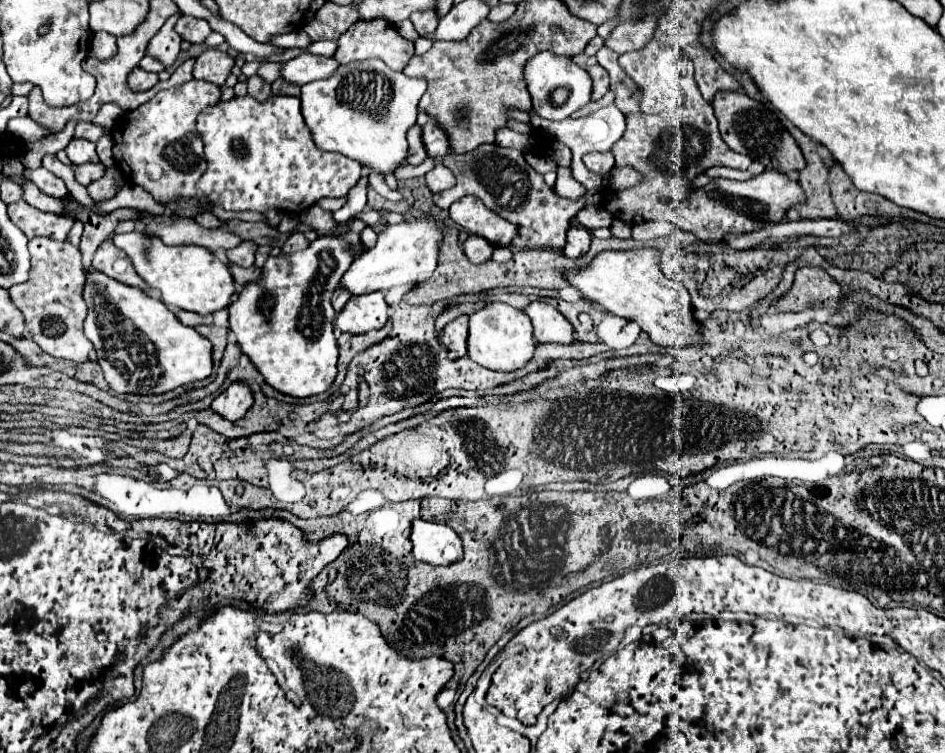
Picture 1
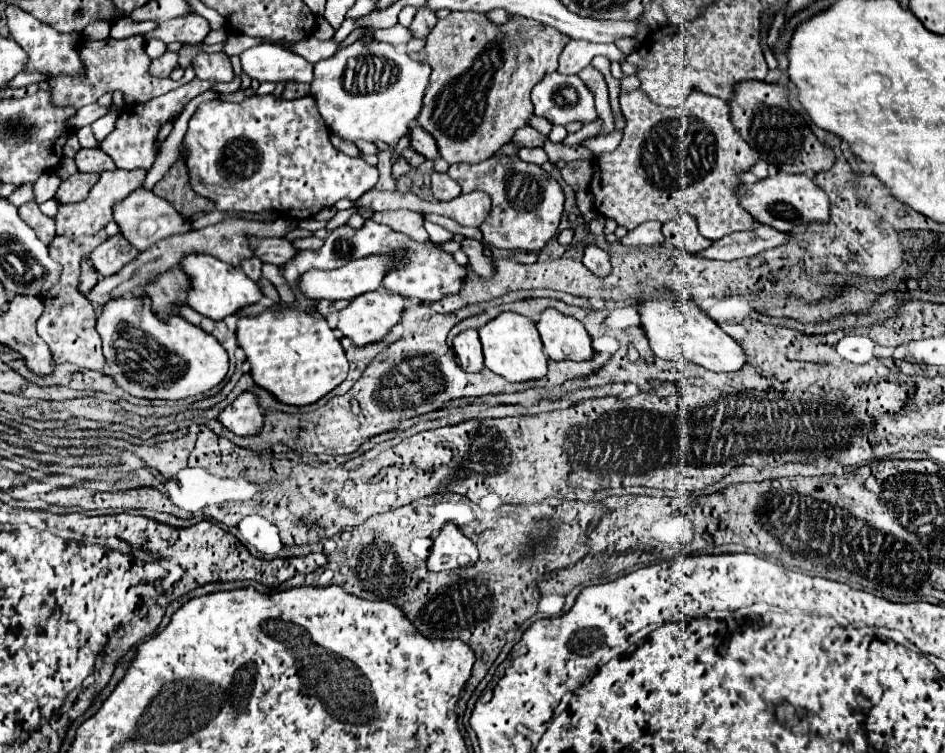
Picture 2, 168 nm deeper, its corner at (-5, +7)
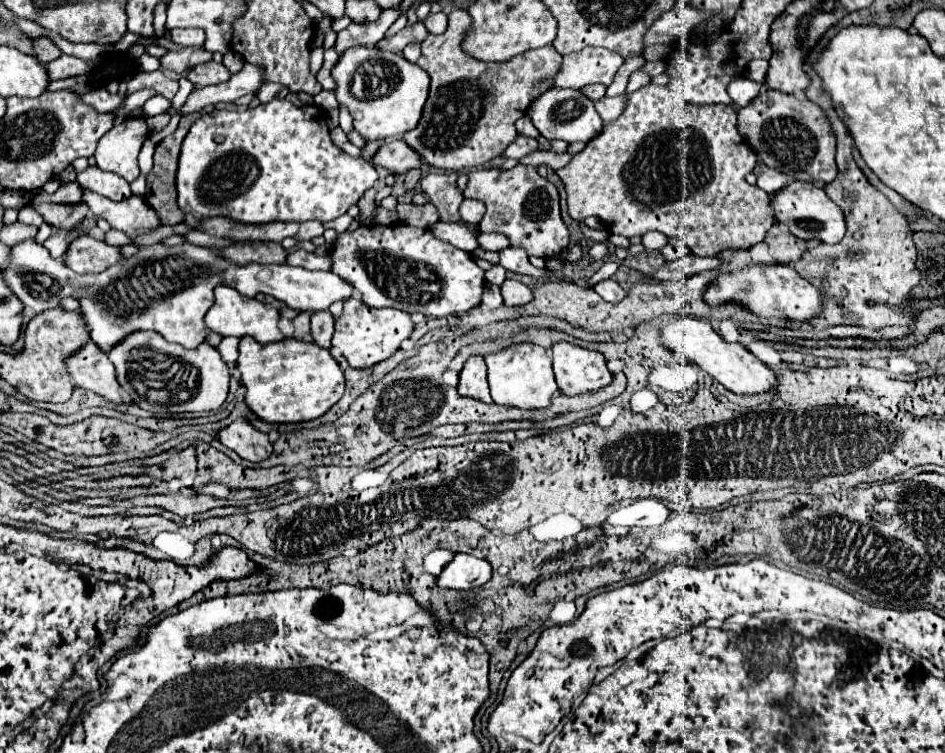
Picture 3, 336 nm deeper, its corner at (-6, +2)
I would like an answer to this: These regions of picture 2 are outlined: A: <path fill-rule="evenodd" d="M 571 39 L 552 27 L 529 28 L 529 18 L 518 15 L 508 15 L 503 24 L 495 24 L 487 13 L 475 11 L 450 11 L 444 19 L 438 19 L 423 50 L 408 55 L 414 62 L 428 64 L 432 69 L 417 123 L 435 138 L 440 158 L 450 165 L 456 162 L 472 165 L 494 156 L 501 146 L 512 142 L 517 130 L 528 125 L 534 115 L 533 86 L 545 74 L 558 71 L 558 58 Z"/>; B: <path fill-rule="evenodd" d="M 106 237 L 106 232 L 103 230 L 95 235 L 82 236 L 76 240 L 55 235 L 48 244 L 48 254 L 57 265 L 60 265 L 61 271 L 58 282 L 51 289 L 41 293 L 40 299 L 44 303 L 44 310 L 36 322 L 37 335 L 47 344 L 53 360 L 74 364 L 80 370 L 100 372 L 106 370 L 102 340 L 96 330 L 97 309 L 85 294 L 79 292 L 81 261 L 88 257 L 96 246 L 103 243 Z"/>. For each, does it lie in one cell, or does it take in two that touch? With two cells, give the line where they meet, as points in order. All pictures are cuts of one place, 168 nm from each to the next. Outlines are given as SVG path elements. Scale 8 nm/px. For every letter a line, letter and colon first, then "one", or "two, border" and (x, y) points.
A: one
B: one

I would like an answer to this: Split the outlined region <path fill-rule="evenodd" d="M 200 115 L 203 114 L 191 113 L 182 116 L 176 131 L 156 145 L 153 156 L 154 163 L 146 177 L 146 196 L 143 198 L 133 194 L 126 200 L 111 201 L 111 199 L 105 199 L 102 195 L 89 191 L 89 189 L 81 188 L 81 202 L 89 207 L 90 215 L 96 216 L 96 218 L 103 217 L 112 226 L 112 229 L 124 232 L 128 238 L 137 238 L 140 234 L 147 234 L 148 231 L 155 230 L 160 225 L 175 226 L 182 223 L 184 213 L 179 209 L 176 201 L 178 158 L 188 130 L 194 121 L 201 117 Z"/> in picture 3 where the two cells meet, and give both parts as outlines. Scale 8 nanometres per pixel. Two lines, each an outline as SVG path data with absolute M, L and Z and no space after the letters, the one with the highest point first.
M191 113L190 115L182 116L176 131L166 137L166 139L164 138L164 140L160 141L155 147L156 150L153 156L154 163L146 177L146 196L144 196L143 199L156 211L158 219L160 220L160 225L175 226L179 225L179 223L182 223L184 220L184 213L179 209L176 201L176 171L182 143L191 125L194 124L194 121L198 120L198 117L201 117L200 115L203 114Z
M81 188L81 202L89 207L90 215L103 217L112 229L124 232L128 238L137 238L160 226L156 211L135 194L129 199L111 201L89 189Z

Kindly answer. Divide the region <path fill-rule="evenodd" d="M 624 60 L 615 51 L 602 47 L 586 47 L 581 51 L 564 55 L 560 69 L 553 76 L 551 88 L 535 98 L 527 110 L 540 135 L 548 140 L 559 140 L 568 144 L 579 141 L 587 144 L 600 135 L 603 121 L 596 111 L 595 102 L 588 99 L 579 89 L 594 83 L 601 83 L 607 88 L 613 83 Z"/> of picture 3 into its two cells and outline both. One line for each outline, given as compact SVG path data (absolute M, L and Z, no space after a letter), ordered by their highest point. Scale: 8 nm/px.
M586 47L585 49L581 49L581 51L568 53L563 56L561 67L556 72L556 75L553 76L551 88L579 90L581 87L594 83L601 83L607 88L613 83L616 72L624 64L624 60L615 51L603 49L602 47Z
M549 88L532 101L527 114L542 137L568 144L579 141L587 144L600 135L603 129L603 121L596 111L595 102L576 89Z

